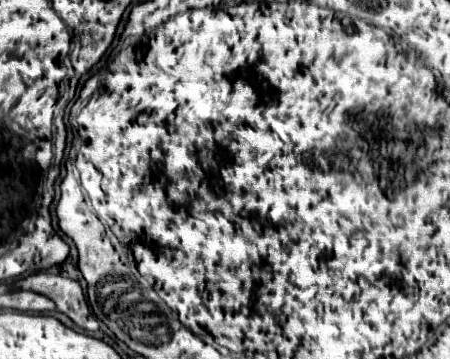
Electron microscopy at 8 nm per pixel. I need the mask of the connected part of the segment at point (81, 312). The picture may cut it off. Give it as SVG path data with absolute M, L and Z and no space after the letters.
M36 272L26 278L20 278L16 282L16 288L48 296L50 300L54 300L60 312L64 312L74 324L86 331L96 332L100 329L100 322L91 312L86 296L76 280L48 272Z

